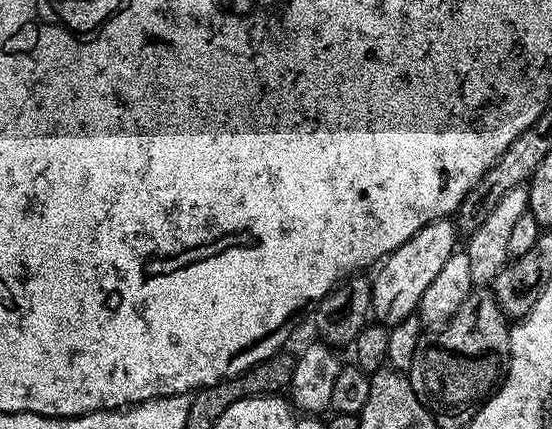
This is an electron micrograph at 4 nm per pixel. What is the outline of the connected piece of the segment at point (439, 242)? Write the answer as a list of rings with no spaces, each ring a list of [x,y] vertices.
[[[452,220],[433,221],[415,235],[411,235],[411,239],[403,243],[403,247],[399,247],[380,262],[376,270],[377,277],[372,278],[371,310],[372,316],[380,324],[392,327],[417,313],[417,305],[421,302],[423,291],[427,291],[431,279],[439,275],[439,267],[443,267],[443,263],[447,263],[449,256],[458,248],[457,237],[459,238],[459,230]]]

